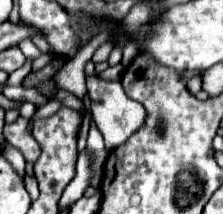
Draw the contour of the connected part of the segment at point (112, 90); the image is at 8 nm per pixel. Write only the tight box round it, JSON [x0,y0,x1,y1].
[86,77,144,151]

